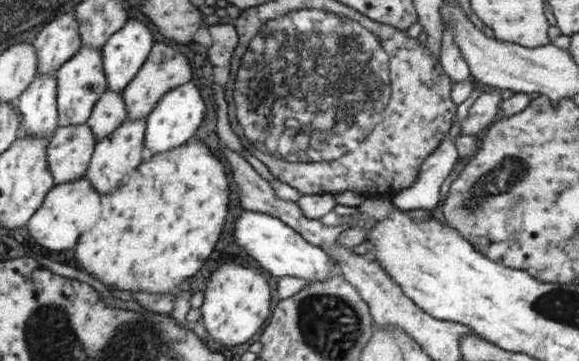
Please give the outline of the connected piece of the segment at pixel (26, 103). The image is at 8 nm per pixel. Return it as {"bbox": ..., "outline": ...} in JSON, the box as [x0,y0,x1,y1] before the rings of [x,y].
{"bbox":[16,75,59,137],"outline":[[[38,75],[34,82],[24,91],[16,102],[16,108],[21,115],[21,125],[25,128],[24,137],[50,137],[54,136],[59,127],[59,110],[57,105],[58,76]]]}

